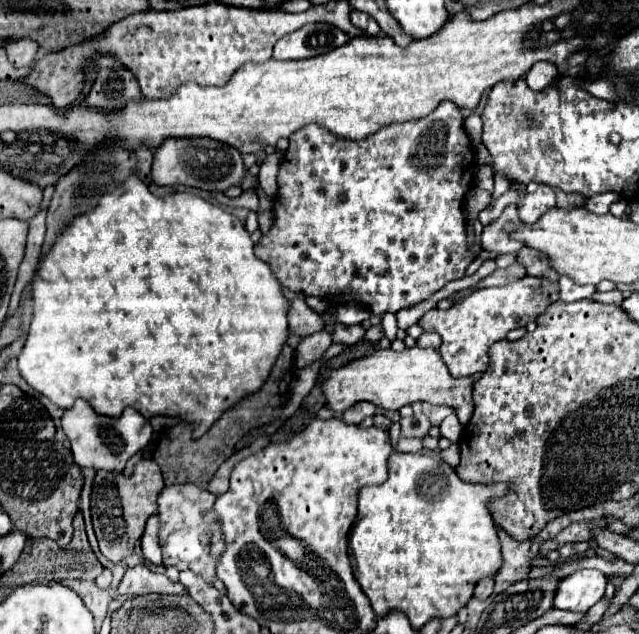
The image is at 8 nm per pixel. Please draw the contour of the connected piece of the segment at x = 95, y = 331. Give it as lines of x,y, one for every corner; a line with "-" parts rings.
130,178
130,182
114,190
114,194
104,194
102,202
90,214
74,218
74,222
62,232
62,236
54,244
54,250
50,250
50,254
40,262
32,284
34,318
28,330
26,344
18,356
18,368
22,378
60,408
72,408
76,398
82,398
90,402
90,406
94,406
98,414
118,418
126,406
134,406
134,410
138,410
148,420
152,416
176,416
182,422
192,424
194,440
200,438
210,430
214,422
218,422
218,418
230,406
236,406
240,400
256,394
262,388
290,334
286,318
290,302
284,296
272,268
266,266
266,262
262,262
260,258
256,258
252,248
254,242
244,224
220,206
190,192
176,192
158,198
138,178

